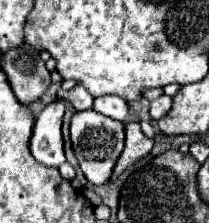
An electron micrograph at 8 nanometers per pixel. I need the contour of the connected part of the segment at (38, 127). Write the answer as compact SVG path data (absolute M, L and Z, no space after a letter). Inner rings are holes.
M55 100L45 106L37 116L33 136L31 136L31 154L43 166L61 166L65 162L63 138L61 138L61 118L65 106L61 100Z

